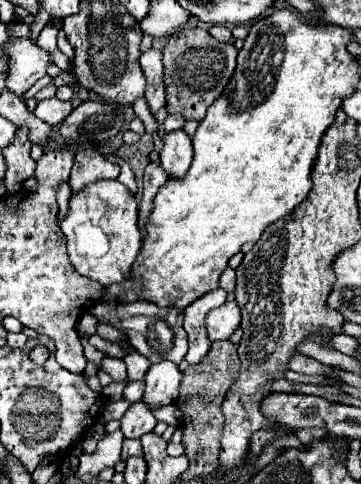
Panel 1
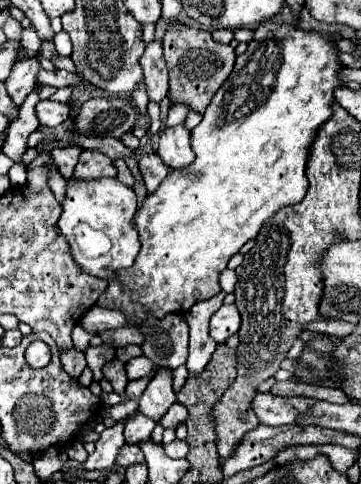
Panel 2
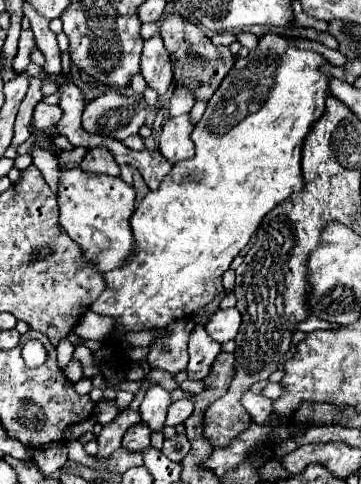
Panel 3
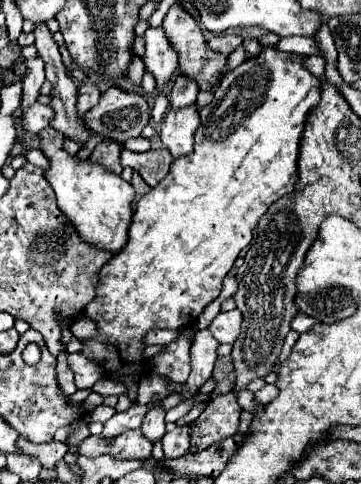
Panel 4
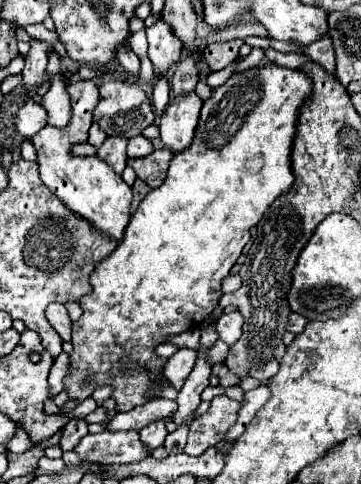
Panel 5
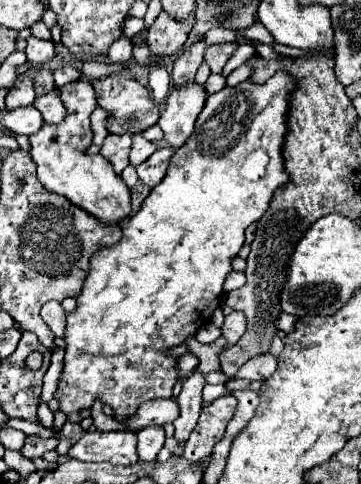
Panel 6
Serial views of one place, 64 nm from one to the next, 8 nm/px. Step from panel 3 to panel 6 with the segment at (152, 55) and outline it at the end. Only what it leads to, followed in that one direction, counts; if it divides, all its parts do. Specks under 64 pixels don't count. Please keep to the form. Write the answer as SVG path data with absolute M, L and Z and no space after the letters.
M162 10L154 26L146 34L150 52L158 58L176 54L176 50L180 50L186 44L192 26L194 26L194 16L188 16L186 20L176 20L174 16Z

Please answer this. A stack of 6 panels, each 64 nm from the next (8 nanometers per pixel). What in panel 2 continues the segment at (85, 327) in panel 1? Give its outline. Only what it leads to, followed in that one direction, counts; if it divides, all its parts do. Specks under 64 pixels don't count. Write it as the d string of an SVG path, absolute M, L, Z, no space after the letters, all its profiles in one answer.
M74 326L74 330L72 330L72 342L76 344L76 350L80 348L80 352L86 352L86 348L90 346L90 338L92 338L92 334L88 334L82 326Z

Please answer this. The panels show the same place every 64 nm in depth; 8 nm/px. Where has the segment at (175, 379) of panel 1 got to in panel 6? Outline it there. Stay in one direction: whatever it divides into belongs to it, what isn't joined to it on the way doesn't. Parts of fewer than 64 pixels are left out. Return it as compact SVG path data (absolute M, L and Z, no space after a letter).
M148 426L138 430L138 458L140 462L156 462L156 454L164 446L164 428Z

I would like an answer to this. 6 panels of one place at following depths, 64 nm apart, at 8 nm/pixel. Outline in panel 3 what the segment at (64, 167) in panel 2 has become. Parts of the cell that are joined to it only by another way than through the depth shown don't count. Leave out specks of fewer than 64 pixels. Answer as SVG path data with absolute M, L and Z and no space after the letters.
M74 148L70 152L60 152L58 162L62 166L78 166L78 162L82 162L86 154L88 154L88 148Z

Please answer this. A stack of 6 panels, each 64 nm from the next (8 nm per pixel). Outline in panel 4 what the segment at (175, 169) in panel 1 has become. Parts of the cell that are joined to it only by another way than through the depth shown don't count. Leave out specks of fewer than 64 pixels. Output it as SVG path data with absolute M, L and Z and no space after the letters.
M196 104L178 108L178 110L172 110L172 108L166 110L160 122L160 138L164 148L168 148L174 158L188 156L192 152L194 132L198 124L200 124L200 116L198 116Z

